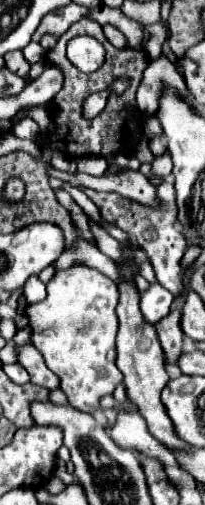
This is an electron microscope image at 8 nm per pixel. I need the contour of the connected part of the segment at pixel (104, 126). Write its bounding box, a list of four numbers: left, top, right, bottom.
[45,19,149,173]

